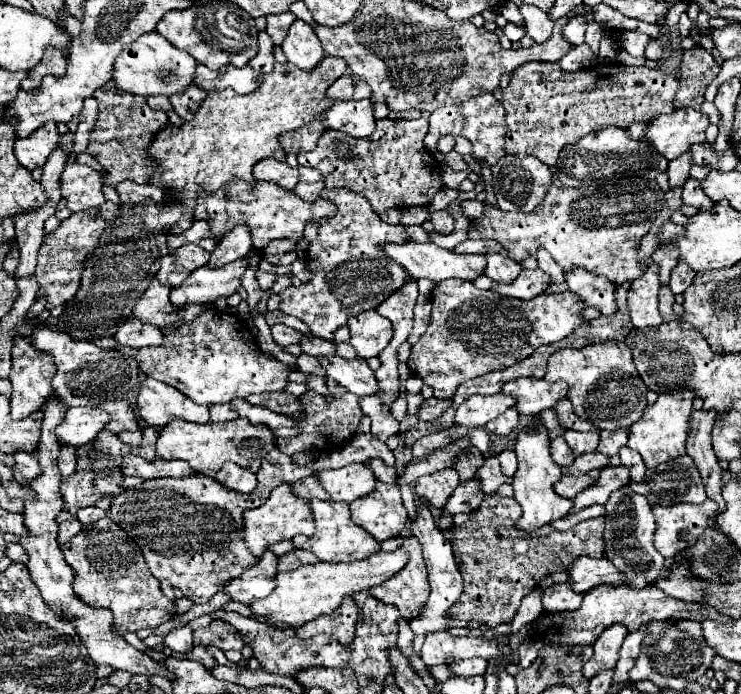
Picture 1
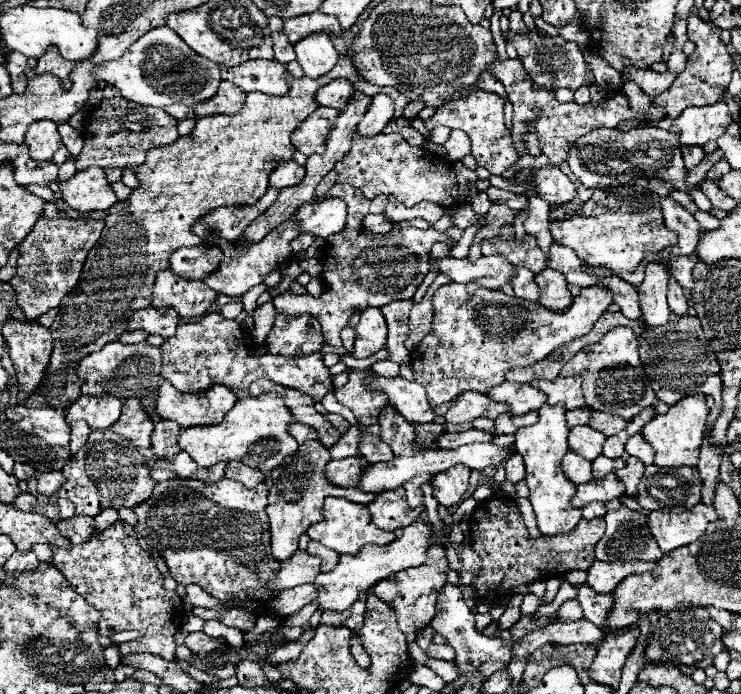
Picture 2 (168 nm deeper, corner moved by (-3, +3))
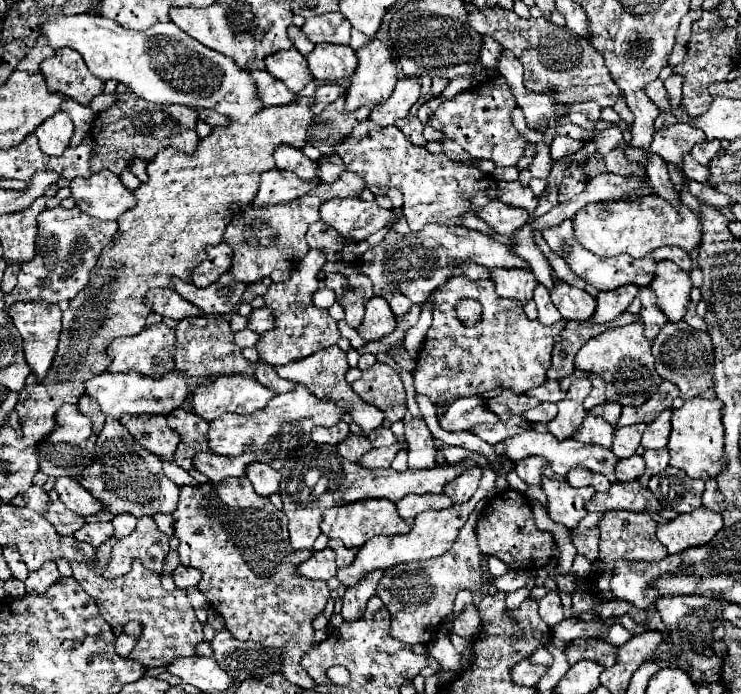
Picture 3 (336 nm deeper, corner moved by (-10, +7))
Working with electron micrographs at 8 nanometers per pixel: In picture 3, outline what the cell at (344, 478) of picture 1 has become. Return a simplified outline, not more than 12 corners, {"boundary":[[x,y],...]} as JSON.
{"boundary":[[523,431],[495,445],[511,461],[531,455],[567,475],[581,467],[615,477],[615,453],[553,433]]}

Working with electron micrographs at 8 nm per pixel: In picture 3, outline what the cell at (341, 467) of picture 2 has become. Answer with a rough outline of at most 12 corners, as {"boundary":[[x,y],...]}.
{"boundary":[[403,447],[373,449],[363,455],[359,465],[367,469],[391,467],[391,461]]}

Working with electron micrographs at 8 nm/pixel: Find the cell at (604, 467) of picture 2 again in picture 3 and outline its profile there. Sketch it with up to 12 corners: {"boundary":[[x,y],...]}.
{"boundary":[[641,455],[621,459],[615,465],[619,481],[635,481],[645,471]]}

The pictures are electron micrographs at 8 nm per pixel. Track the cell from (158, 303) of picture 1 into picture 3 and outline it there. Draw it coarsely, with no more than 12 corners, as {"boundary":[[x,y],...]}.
{"boundary":[[225,273],[205,289],[177,277],[175,291],[209,313],[237,311],[247,289]]}

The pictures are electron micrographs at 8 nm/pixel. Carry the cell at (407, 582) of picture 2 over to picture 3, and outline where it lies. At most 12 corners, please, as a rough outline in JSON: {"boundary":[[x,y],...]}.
{"boundary":[[474,510],[445,555],[385,569],[391,637],[431,643],[483,587]]}

